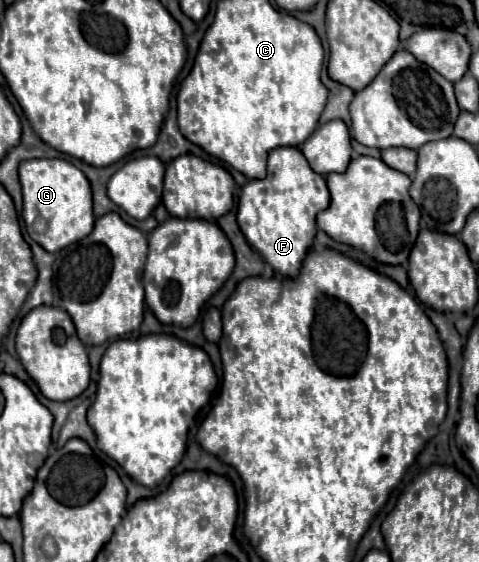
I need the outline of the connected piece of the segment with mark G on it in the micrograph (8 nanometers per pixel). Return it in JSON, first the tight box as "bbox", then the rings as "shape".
{"bbox":[19,159,93,253],"shape":[[[27,159],[19,165],[23,185],[23,221],[27,233],[49,253],[55,253],[83,237],[93,229],[91,185],[83,171],[67,159]]]}

